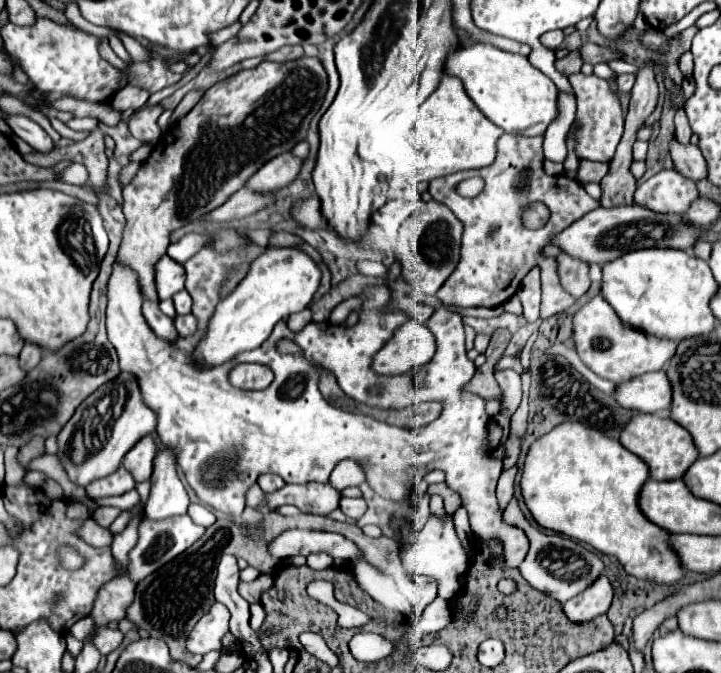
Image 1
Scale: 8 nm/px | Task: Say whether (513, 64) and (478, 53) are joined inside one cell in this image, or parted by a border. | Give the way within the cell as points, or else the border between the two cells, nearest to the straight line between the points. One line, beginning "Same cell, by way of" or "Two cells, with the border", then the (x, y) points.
Same cell, by way of (491, 65)

